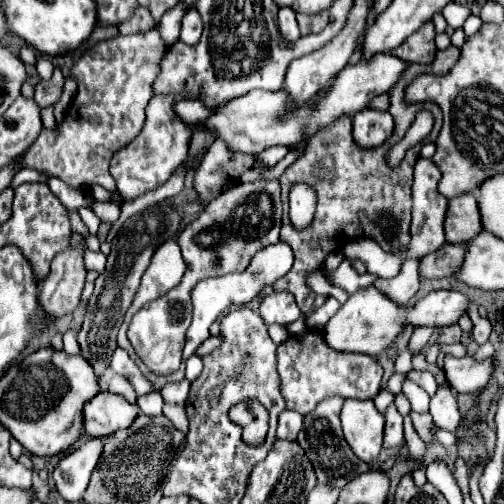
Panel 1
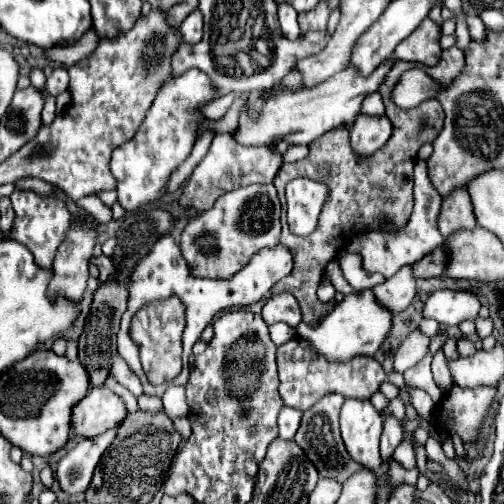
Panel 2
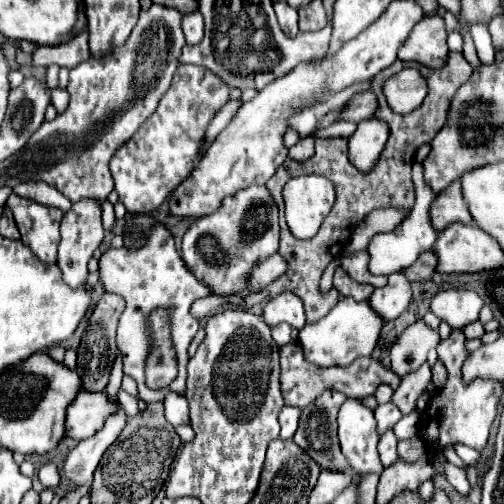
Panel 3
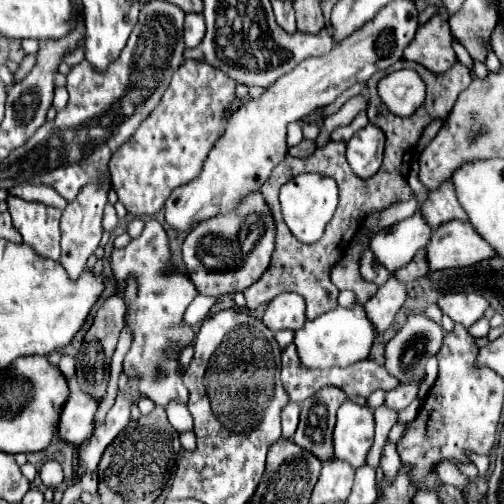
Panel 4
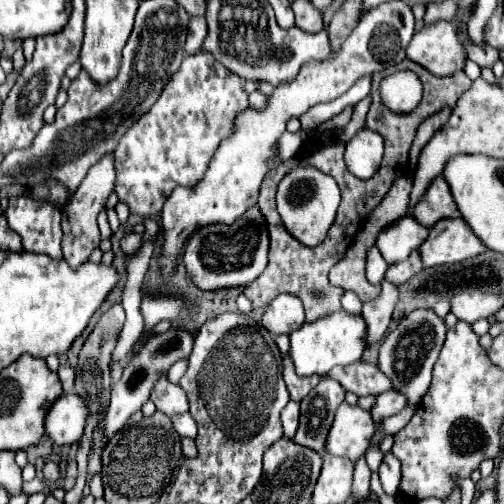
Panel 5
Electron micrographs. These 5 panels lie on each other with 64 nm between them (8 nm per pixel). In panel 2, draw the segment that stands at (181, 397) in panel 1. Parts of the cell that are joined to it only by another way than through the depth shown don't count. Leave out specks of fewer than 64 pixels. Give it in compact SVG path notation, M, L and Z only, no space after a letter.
M168 386L168 390L162 396L162 402L164 402L164 412L170 418L188 416L188 404L186 404L184 386Z

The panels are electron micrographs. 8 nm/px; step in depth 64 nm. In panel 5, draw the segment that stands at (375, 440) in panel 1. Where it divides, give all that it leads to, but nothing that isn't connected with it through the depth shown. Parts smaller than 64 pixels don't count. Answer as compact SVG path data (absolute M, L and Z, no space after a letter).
M342 402L332 424L332 432L328 434L328 452L356 462L370 446L374 430L376 424L368 410Z

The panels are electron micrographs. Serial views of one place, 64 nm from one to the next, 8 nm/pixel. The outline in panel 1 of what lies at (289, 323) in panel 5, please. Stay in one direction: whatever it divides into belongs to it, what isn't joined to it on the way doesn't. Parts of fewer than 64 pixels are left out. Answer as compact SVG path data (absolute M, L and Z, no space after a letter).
M272 292L260 302L260 316L266 324L290 324L300 318L300 308L288 292Z

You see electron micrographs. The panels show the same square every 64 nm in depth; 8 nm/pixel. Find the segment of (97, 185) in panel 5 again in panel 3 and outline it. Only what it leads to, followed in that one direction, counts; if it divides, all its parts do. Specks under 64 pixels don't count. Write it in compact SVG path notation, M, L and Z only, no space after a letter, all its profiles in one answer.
M80 200L72 206L70 212L64 214L62 226L62 242L58 248L58 260L56 266L62 272L62 280L64 284L68 284L70 288L80 288L86 284L88 278L88 260L92 258L94 250L100 246L102 238L104 238L104 228L102 228L102 220L100 220L100 206L96 200Z

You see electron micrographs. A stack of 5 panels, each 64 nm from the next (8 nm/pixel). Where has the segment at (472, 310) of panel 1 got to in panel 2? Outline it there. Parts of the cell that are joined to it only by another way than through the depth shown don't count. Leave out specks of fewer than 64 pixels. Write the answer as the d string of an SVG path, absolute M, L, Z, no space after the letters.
M479 315L475 318L477 335L480 340L486 338L493 332L493 322L490 318L482 319Z

